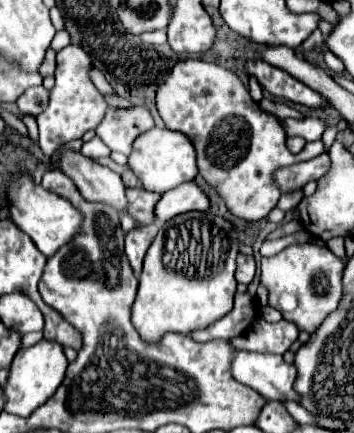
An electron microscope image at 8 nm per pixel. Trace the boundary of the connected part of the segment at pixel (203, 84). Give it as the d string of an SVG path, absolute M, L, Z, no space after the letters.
M183 60L175 64L169 78L157 90L157 110L169 130L183 132L193 142L197 150L199 174L225 200L229 212L247 222L257 222L275 208L281 196L279 188L275 188L271 180L275 168L310 160L324 151L323 142L318 140L316 143L307 142L302 154L291 154L285 146L285 130L281 122L275 116L263 112L259 104L251 100L247 88L233 72L203 60Z

